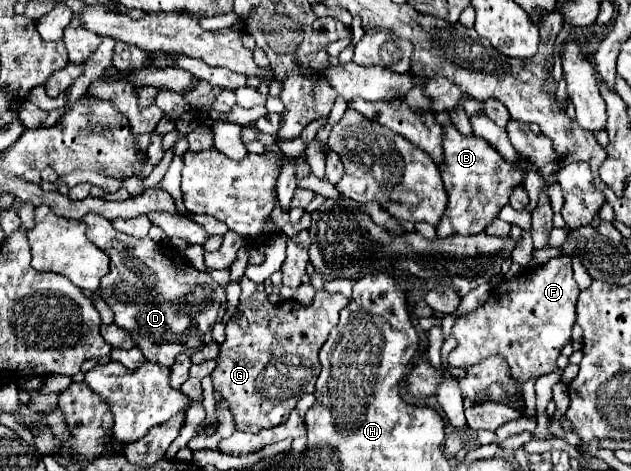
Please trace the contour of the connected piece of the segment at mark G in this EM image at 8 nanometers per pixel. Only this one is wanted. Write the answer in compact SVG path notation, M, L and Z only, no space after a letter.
M246 276L240 280L240 286L242 316L230 320L226 326L226 340L216 358L212 380L222 398L230 402L236 428L242 432L258 432L284 422L300 396L314 392L320 374L318 350L338 324L340 310L352 300L342 294L316 290L308 306L296 300L282 300L274 306L266 294L256 292L256 284Z

